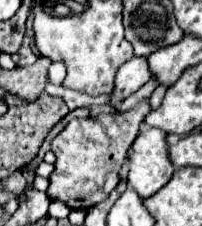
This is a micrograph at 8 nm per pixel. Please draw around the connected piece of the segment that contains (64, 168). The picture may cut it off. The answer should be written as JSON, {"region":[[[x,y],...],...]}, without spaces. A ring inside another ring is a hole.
{"region":[[[143,99],[129,111],[109,111],[97,117],[71,119],[67,127],[51,141],[55,153],[55,169],[49,177],[47,195],[51,201],[61,201],[69,209],[91,209],[115,189],[119,181],[119,169],[127,159],[127,151],[139,133],[143,117],[151,111],[149,99]]]}

